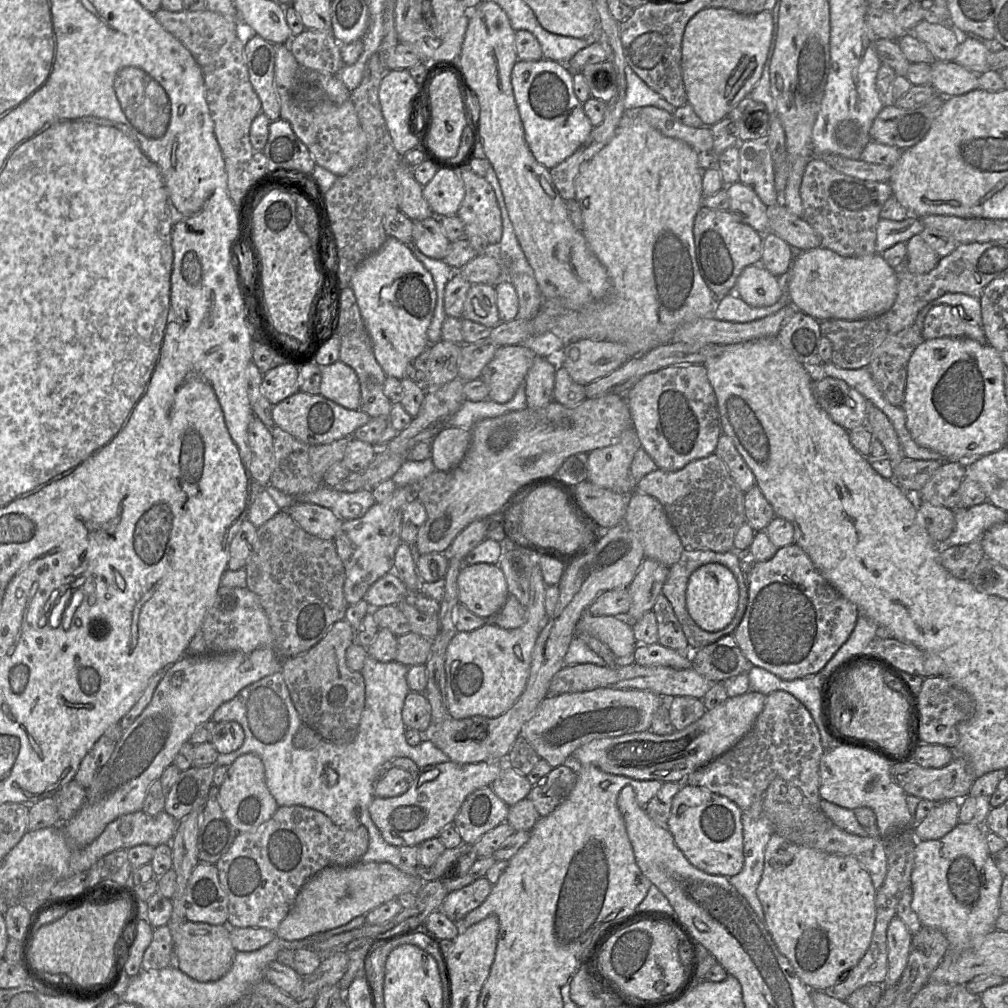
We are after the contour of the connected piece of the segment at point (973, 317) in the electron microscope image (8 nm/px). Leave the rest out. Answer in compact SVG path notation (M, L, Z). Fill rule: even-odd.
M946 293L937 299L930 301L919 311L913 324L915 324L922 331L924 319L927 313L931 308L941 304L957 307L961 317L963 314L968 323L982 327L980 300L963 293Z

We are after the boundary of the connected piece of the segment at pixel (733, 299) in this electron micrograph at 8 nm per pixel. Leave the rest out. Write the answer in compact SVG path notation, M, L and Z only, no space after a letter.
M782 280L782 295L773 305L753 307L748 305L735 293L729 293L717 299L713 317L717 320L729 321L732 323L749 323L774 314L789 304L790 301L786 284Z

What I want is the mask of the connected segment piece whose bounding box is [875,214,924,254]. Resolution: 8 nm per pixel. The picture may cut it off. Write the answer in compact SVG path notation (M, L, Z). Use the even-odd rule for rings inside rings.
M910 214L901 221L880 218L876 225L875 252L882 254L897 243L906 243L911 237L919 234L923 228L921 220Z

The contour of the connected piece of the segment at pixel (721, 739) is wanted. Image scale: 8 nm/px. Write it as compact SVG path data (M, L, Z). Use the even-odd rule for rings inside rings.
M748 691L745 694L727 698L722 704L706 710L705 714L693 724L669 735L657 735L650 730L625 734L617 737L595 739L577 748L571 755L573 766L593 766L603 772L626 776L635 780L658 780L685 784L685 778L715 758L734 747L753 727L756 719L764 709L766 696Z

